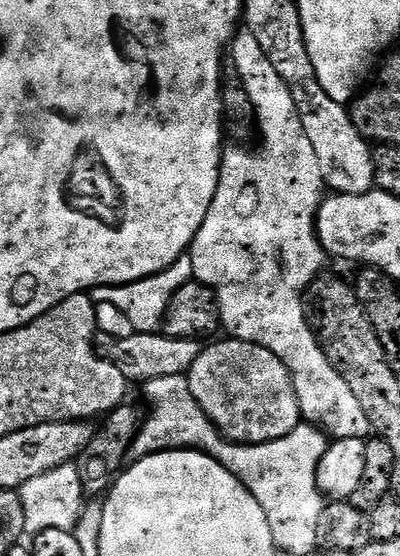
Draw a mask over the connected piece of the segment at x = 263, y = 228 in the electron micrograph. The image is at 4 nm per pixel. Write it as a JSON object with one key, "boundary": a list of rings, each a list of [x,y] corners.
{"boundary":[[[241,28],[233,35],[231,60],[239,72],[242,86],[247,88],[251,96],[259,127],[259,142],[261,138],[261,154],[254,158],[245,158],[241,162],[241,154],[237,150],[226,149],[222,153],[215,200],[211,200],[207,220],[203,220],[203,228],[199,228],[186,257],[177,258],[166,270],[160,270],[158,274],[152,274],[150,278],[138,282],[128,282],[122,286],[96,286],[91,297],[96,303],[115,304],[115,308],[120,308],[131,319],[134,333],[154,334],[164,327],[171,296],[175,296],[175,292],[179,292],[183,284],[196,278],[196,281],[211,287],[216,294],[221,308],[221,326],[226,335],[259,344],[275,352],[275,356],[279,356],[279,360],[287,364],[297,383],[297,392],[301,396],[301,416],[306,423],[310,422],[311,425],[326,430],[330,434],[328,437],[333,440],[365,438],[371,430],[367,412],[363,404],[359,404],[359,396],[351,392],[351,384],[343,380],[343,376],[325,355],[325,347],[321,345],[321,339],[317,337],[307,313],[309,285],[324,271],[321,269],[327,260],[325,247],[317,237],[315,221],[317,209],[327,197],[319,159],[315,156],[315,148],[311,148],[311,140],[307,140],[303,132],[303,124],[299,124],[295,100],[291,100],[291,92],[283,76],[275,72],[271,60],[267,60],[267,52],[259,48],[259,40],[255,40],[249,30]]]}

